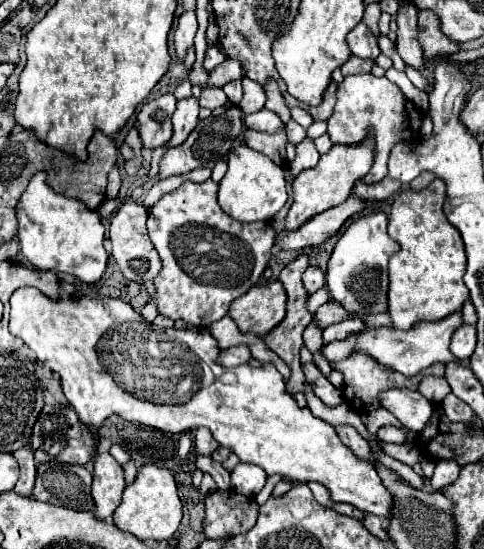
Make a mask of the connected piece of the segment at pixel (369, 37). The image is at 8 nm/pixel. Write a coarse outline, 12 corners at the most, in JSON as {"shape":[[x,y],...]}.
{"shape":[[358,23],[348,45],[352,55],[376,59],[376,35]]}

